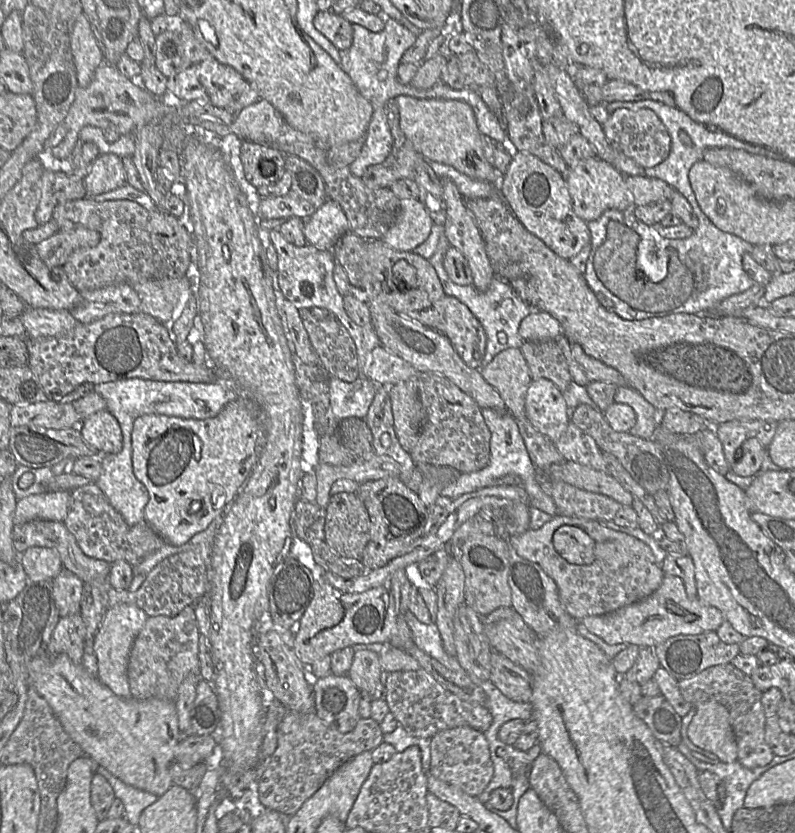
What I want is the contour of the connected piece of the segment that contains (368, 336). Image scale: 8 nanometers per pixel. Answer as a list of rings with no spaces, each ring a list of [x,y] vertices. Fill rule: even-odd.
[[[274,229],[269,231],[269,240],[277,253],[277,282],[285,299],[297,309],[320,307],[332,312],[336,320],[349,332],[355,343],[360,376],[364,377],[365,362],[369,360],[369,354],[372,350],[380,346],[380,341],[372,325],[361,327],[347,315],[344,308],[344,296],[338,292],[333,279],[333,271],[337,265],[334,254],[309,244],[303,247],[294,246],[287,242],[278,230]]]

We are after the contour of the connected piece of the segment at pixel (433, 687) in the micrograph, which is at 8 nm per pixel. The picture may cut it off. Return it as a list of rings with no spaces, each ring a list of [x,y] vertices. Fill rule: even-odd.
[[[423,669],[385,673],[384,699],[398,723],[410,735],[420,738],[430,739],[440,731],[460,726],[484,733],[493,721],[487,708],[461,700]]]

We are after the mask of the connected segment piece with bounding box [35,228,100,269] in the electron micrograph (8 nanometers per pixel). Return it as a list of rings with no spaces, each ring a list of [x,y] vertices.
[[[77,228],[66,233],[55,233],[50,238],[35,245],[42,261],[51,269],[60,267],[68,257],[80,248],[95,247],[100,241],[98,232]]]

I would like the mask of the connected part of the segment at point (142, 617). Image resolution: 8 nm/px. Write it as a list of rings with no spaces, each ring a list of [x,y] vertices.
[[[121,603],[109,607],[93,639],[98,663],[98,679],[117,696],[131,698],[128,680],[128,661],[132,644],[145,625],[148,615],[139,607]]]

